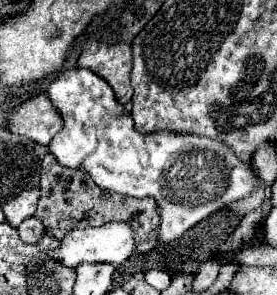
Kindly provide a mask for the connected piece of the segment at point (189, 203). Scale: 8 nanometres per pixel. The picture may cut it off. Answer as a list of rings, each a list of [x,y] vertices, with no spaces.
[[[66,69],[62,71],[52,85],[48,95],[64,119],[64,129],[50,141],[48,149],[58,159],[60,165],[68,169],[84,169],[92,181],[106,191],[130,195],[130,197],[154,197],[160,211],[160,241],[174,241],[200,223],[204,217],[226,207],[232,201],[240,201],[260,189],[260,177],[252,163],[244,163],[224,141],[194,133],[176,133],[176,131],[156,131],[156,133],[138,133],[134,131],[134,121],[130,113],[114,97],[112,87],[92,73],[90,69]]]

